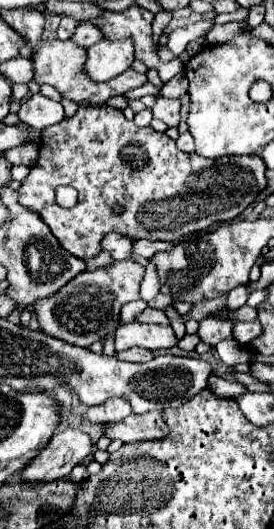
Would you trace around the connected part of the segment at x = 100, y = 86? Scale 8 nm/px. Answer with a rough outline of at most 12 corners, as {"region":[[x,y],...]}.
{"region":[[48,41],[30,59],[34,81],[64,99],[104,105],[142,87],[128,69],[106,83],[84,71],[86,49]]}

